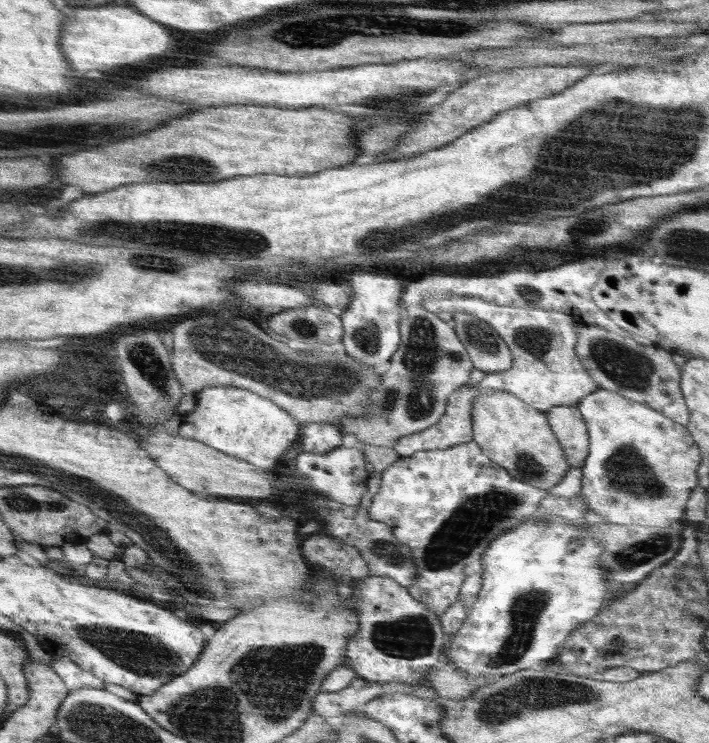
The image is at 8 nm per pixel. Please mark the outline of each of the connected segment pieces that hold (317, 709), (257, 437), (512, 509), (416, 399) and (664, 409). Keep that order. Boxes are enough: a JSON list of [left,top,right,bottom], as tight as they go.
[[310,678,374,720],[181,386,302,468],[368,440,582,616],[338,306,474,447],[576,323,690,424]]

